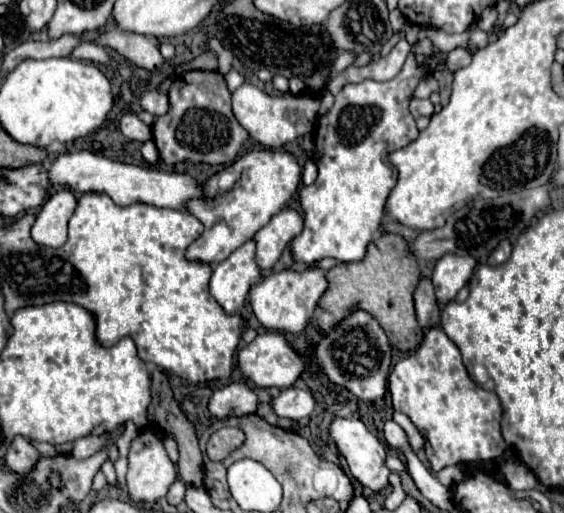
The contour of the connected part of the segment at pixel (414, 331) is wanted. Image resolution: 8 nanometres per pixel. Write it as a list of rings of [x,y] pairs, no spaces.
[[[379,234],[369,244],[363,260],[337,264],[327,270],[325,278],[329,288],[319,300],[315,322],[321,332],[329,334],[341,320],[345,320],[345,316],[361,308],[379,322],[393,346],[397,346],[401,352],[413,352],[423,340],[423,330],[417,324],[413,308],[413,292],[419,284],[419,276],[419,264],[409,252],[409,244],[397,234]]]

